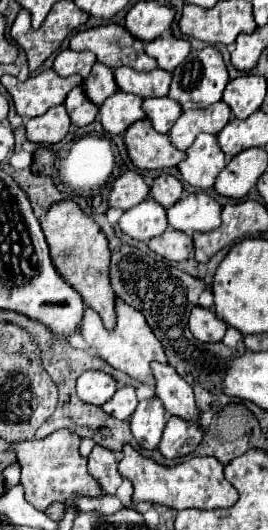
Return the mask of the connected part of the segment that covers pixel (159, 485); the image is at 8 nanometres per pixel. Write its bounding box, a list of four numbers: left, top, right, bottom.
[119,446,239,510]

